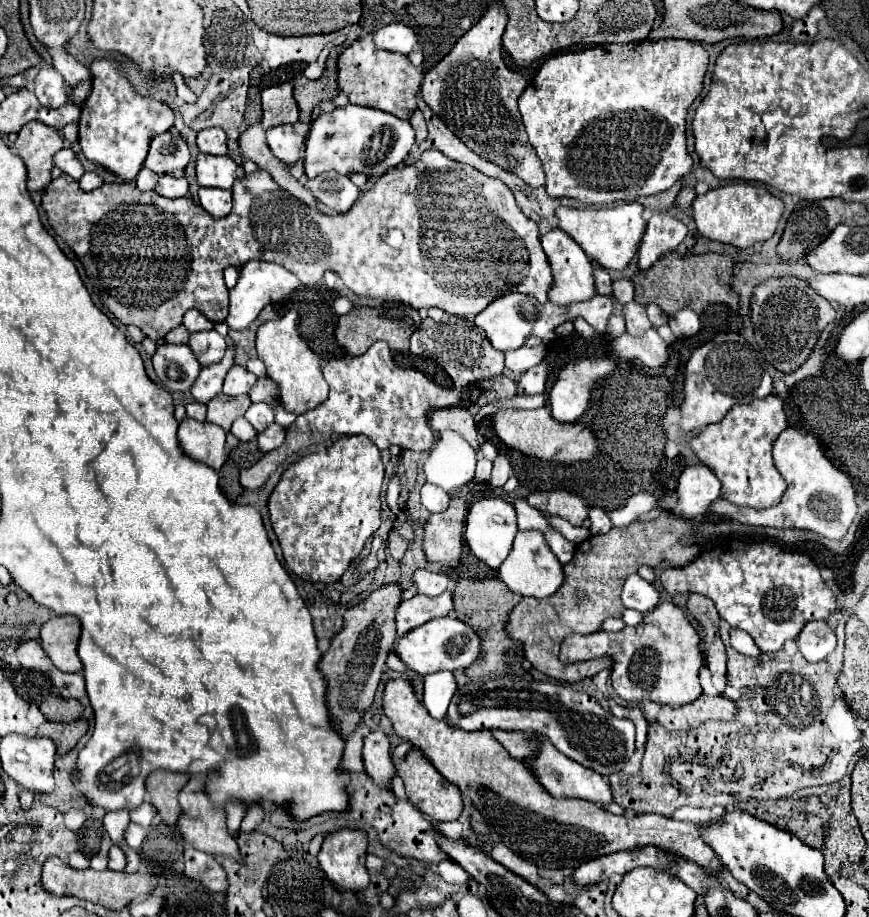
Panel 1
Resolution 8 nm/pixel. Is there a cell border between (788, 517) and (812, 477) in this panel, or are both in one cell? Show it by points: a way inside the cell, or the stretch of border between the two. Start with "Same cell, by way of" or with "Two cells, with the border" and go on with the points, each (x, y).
Same cell, by way of (792, 506), (800, 496)

